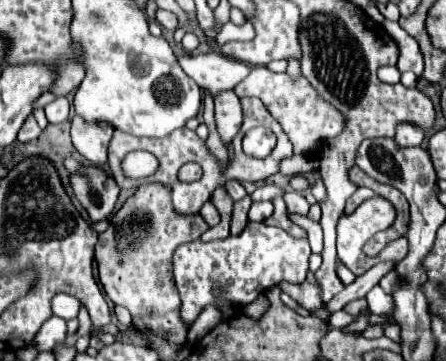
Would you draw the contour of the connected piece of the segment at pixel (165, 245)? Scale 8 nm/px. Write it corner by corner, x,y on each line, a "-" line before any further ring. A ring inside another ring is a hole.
155,182
139,186
123,208
111,216
109,228
99,234
95,246
99,280
109,300
125,306
133,320
141,320
151,334
173,344
183,344
189,324
179,320
181,300
171,272
171,256
179,244
199,240
207,228
207,222
199,214
179,216
179,212
175,212
171,188

